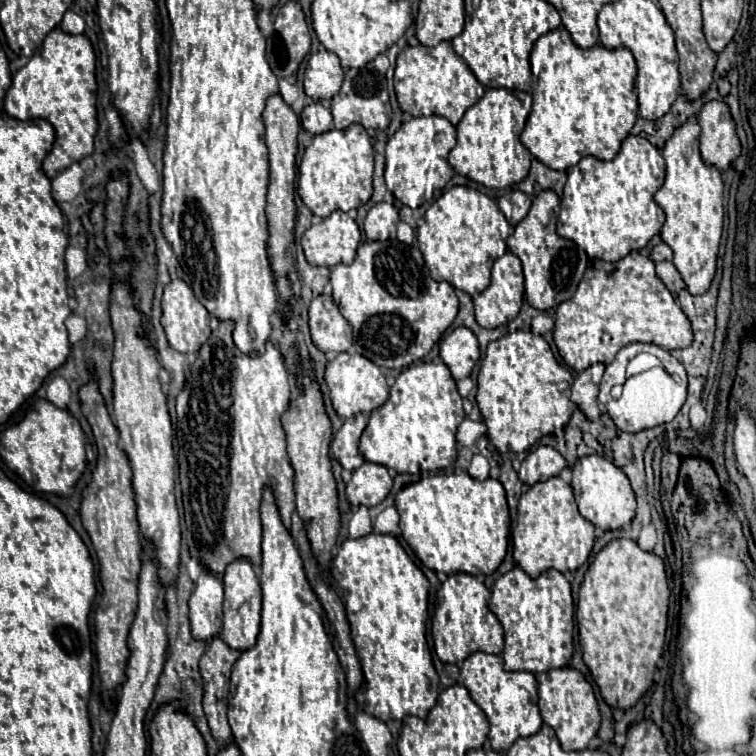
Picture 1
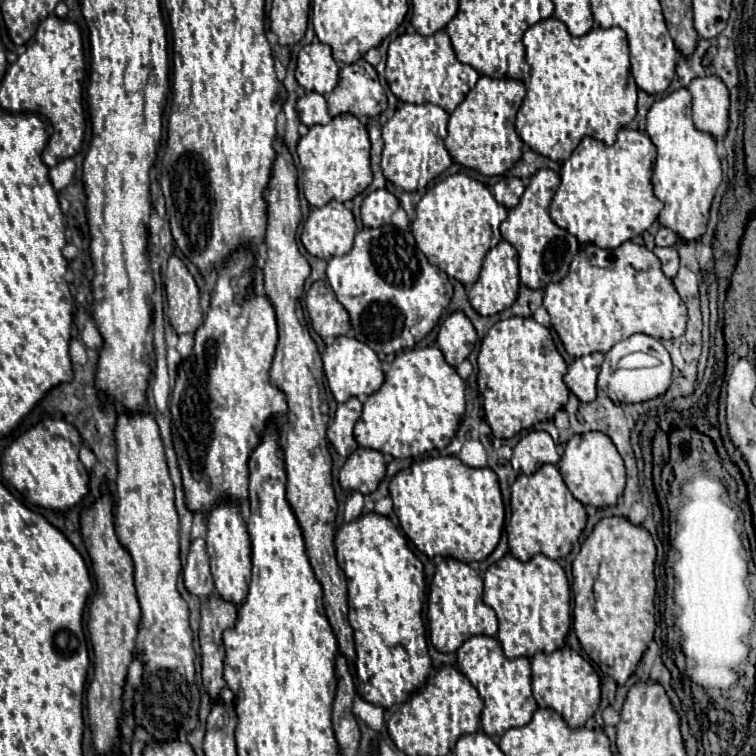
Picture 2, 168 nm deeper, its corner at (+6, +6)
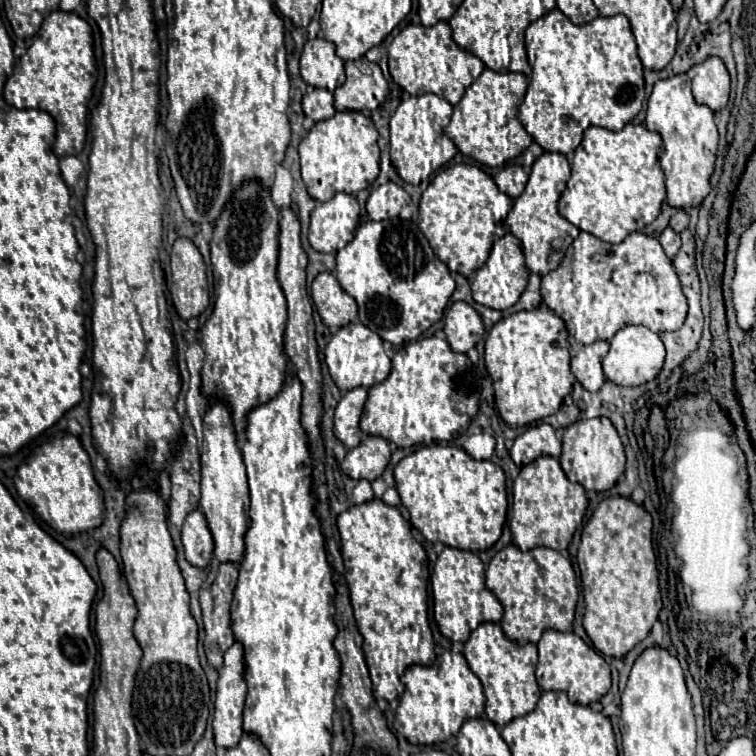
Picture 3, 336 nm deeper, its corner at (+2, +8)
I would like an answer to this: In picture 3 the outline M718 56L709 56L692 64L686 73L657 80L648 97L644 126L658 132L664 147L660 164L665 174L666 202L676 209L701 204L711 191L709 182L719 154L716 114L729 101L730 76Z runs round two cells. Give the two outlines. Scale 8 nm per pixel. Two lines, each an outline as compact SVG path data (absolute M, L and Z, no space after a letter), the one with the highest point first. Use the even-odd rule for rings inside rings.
M709 56L687 70L692 94L696 102L711 109L716 115L729 101L730 76L718 56Z
M686 73L657 80L652 91L644 126L658 132L664 142L660 164L665 174L666 202L676 209L696 207L711 191L709 180L720 152L716 115L707 106L696 102Z

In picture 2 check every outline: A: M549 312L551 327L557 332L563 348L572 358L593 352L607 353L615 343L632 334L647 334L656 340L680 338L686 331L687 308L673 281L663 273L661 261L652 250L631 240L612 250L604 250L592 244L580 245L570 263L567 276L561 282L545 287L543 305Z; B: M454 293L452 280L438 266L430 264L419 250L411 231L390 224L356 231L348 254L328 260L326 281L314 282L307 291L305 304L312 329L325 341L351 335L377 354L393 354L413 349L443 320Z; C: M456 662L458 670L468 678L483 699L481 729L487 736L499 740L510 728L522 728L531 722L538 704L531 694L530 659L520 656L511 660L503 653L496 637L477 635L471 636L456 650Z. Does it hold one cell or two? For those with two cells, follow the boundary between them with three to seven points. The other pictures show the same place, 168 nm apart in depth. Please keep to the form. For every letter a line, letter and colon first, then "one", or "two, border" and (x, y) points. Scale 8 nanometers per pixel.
A: one
B: two, border (327, 280), (334, 297), (348, 314), (351, 327), (350, 334)
C: one

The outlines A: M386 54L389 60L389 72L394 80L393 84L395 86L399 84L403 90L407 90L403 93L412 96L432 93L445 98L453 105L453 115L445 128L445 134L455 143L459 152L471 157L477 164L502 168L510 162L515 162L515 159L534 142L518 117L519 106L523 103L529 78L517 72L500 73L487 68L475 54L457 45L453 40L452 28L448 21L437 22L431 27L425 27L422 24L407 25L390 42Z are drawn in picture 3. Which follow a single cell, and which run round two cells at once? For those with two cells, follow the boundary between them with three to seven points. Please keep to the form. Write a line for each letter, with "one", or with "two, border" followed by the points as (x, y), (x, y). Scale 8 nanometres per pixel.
A: two, border (486, 67), (464, 90), (460, 100), (454, 107)

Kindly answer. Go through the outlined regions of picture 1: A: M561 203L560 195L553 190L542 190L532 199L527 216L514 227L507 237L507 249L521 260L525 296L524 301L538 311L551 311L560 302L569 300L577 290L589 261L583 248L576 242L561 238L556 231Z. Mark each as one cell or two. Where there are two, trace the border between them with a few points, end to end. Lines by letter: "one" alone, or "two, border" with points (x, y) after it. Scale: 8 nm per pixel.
A: one

